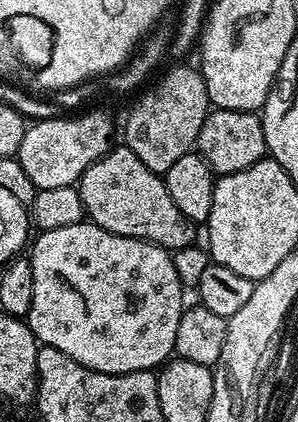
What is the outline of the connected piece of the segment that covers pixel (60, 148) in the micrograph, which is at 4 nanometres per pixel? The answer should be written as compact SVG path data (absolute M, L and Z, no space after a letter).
M92 111L53 114L48 120L37 120L25 127L18 159L35 188L54 190L54 186L75 185L80 175L113 147L111 118L104 112Z

